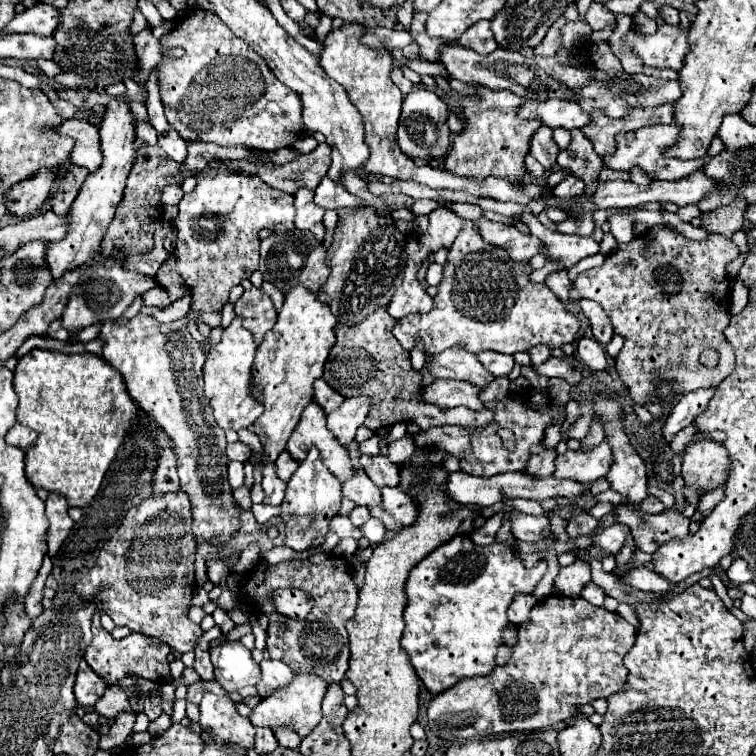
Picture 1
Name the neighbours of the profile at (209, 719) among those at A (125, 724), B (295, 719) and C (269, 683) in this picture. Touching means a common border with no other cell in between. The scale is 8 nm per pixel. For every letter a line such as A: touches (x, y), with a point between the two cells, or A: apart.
A: apart
B: touches (251, 722)
C: apart

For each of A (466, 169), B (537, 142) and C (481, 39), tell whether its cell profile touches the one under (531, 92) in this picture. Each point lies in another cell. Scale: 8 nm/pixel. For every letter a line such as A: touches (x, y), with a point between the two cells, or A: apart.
A: touches (499, 88)
B: apart
C: touches (475, 51)

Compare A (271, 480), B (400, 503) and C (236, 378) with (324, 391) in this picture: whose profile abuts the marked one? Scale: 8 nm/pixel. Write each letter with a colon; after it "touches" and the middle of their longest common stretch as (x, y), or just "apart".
A: apart
B: apart
C: apart

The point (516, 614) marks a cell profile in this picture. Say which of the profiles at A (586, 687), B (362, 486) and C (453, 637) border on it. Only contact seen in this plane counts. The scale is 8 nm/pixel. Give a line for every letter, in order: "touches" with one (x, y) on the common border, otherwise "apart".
A: touches (529, 615)
B: apart
C: touches (511, 603)

